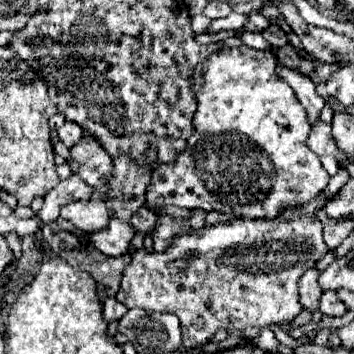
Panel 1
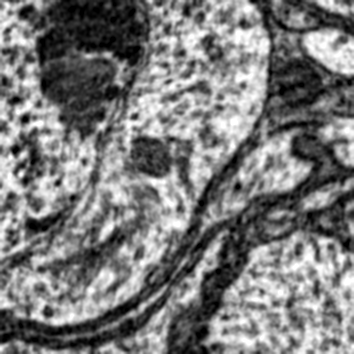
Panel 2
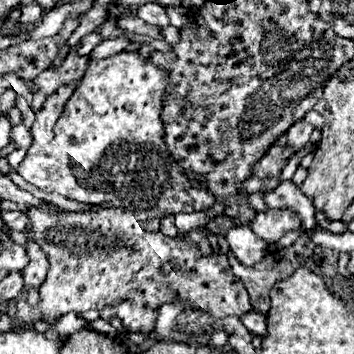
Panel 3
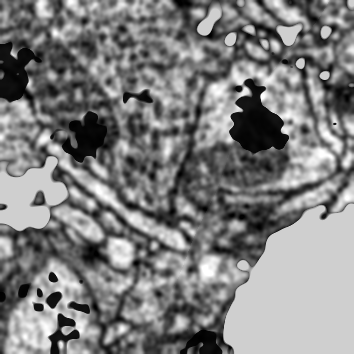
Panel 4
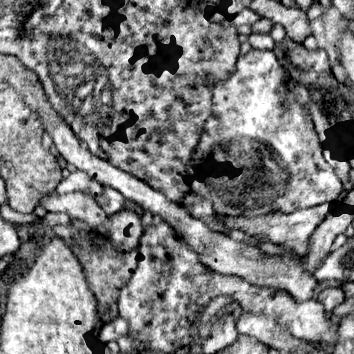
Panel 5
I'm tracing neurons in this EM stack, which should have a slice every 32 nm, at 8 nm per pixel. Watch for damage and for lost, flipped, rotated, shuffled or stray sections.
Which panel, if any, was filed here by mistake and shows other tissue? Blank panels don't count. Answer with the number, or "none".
2

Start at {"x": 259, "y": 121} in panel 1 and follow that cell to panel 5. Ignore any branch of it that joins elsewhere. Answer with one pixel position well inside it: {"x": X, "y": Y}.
{"x": 264, "y": 160}

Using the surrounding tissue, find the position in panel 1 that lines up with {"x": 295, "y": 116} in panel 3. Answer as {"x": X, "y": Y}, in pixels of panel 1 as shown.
{"x": 74, "y": 116}

